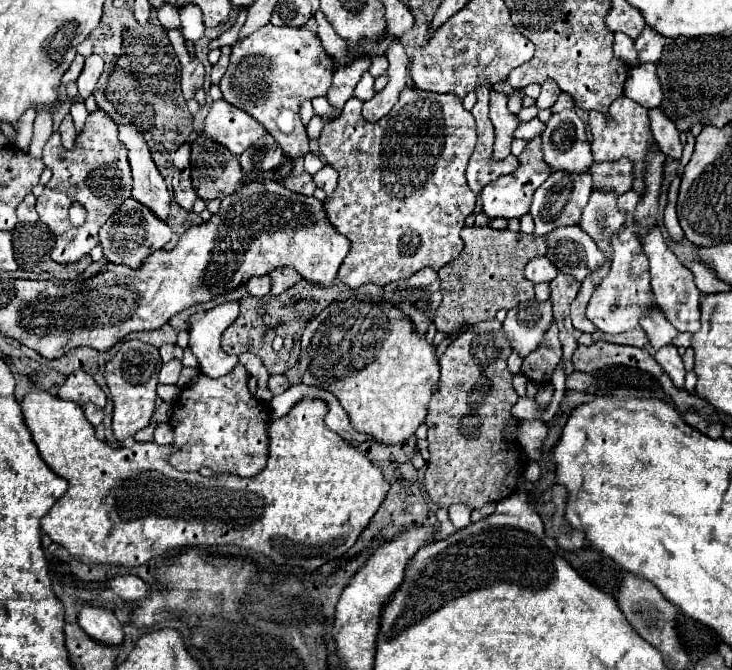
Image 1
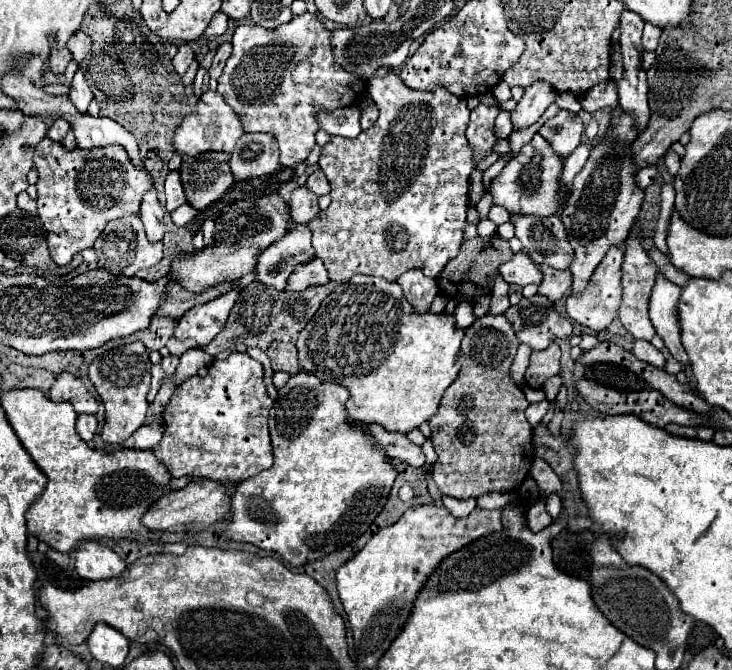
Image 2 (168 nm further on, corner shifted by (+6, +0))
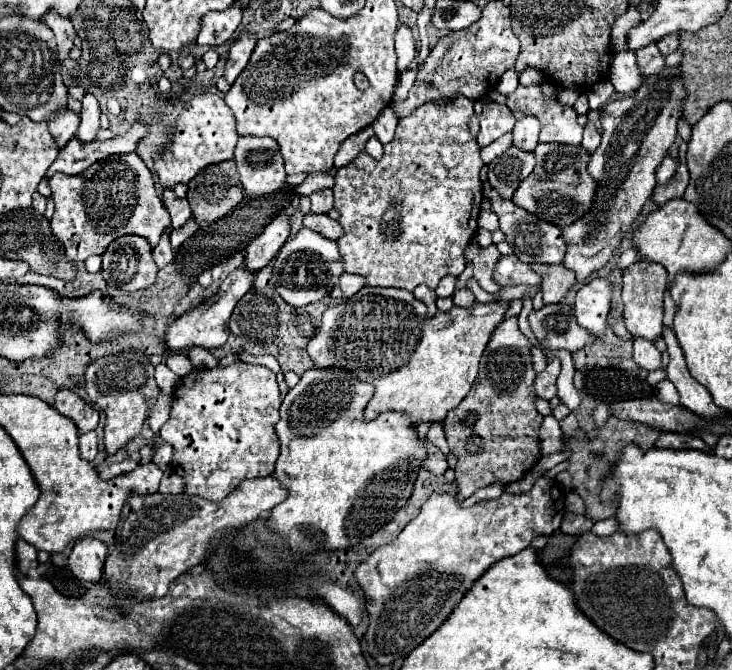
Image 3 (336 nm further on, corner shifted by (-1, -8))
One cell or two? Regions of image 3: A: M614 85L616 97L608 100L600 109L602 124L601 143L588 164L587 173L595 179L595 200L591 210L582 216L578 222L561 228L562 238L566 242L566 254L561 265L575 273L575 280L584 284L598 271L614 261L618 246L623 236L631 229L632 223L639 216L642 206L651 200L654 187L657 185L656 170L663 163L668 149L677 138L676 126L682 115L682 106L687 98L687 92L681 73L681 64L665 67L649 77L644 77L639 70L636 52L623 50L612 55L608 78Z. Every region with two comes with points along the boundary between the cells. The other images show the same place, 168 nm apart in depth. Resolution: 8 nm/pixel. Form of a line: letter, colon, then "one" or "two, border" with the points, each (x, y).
A: two, border (645, 77), (632, 92), (618, 96)

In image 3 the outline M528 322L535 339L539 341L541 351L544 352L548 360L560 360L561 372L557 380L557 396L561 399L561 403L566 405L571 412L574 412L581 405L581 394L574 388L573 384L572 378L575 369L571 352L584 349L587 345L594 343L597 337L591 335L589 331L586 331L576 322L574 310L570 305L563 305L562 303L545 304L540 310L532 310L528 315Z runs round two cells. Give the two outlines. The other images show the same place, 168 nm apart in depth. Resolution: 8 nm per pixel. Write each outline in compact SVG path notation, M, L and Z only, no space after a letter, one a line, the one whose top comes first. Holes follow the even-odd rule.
M562 303L532 310L528 322L540 346L550 350L578 351L597 339L576 322L573 308Z
M540 346L541 351L548 360L559 359L561 362L561 372L557 380L557 396L561 399L561 403L566 405L571 412L579 409L581 405L580 391L576 390L573 384L575 373L574 362L572 362L572 354L566 350L550 350Z

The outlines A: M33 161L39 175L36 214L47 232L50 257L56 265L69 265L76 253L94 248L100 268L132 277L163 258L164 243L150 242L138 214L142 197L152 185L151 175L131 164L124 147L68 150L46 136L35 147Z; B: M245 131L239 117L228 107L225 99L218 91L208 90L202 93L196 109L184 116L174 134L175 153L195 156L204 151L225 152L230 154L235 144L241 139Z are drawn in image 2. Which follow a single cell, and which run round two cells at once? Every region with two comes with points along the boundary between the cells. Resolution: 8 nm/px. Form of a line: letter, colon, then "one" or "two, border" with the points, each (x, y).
A: two, border (137, 214), (125, 213), (120, 217), (112, 219), (95, 239), (94, 247)
B: one

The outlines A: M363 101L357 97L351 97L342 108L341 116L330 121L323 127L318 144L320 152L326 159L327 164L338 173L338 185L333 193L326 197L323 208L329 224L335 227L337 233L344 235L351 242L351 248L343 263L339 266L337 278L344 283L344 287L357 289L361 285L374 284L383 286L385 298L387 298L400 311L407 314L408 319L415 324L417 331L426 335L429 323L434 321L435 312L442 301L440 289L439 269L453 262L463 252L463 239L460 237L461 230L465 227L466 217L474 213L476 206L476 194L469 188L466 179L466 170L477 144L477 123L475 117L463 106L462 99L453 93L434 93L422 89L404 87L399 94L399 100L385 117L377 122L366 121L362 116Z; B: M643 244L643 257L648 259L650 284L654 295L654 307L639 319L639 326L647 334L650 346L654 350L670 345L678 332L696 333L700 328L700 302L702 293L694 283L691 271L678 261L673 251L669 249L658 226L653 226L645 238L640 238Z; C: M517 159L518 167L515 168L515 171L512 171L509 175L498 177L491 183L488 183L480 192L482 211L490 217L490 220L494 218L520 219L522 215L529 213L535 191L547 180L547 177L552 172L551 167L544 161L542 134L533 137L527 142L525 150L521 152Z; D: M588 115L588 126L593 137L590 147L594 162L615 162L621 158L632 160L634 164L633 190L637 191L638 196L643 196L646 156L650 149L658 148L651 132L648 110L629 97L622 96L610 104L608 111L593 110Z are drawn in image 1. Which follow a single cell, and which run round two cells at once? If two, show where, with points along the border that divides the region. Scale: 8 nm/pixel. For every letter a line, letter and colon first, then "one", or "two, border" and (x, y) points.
A: two, border (437, 272), (430, 266), (424, 266), (411, 276), (393, 280), (383, 286)
B: two, border (654, 308), (661, 311), (677, 332)
C: one
D: one

